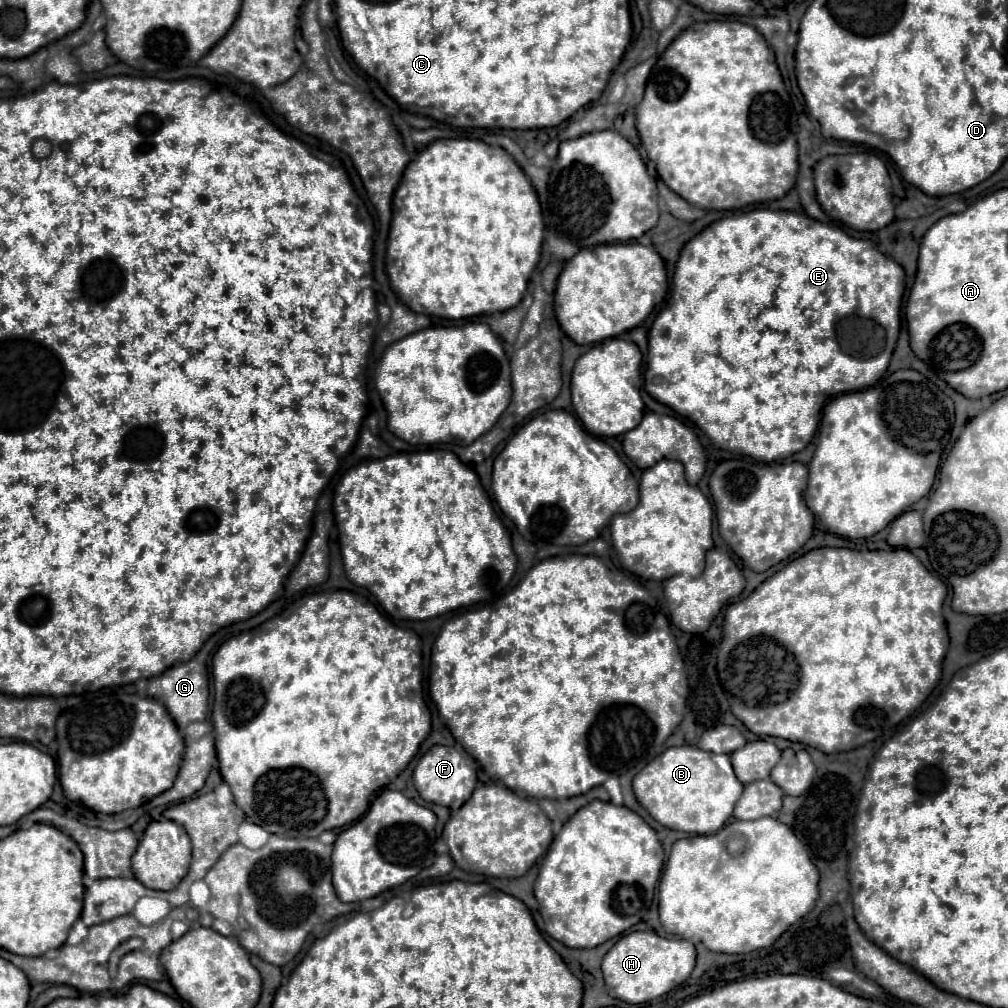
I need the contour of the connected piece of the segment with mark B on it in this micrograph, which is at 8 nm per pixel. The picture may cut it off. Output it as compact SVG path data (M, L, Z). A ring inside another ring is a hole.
M690 745L666 749L634 777L632 787L640 805L658 823L668 829L696 835L708 835L722 829L744 791L744 785L732 771L730 755L716 755Z

